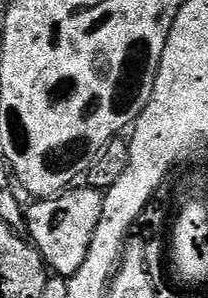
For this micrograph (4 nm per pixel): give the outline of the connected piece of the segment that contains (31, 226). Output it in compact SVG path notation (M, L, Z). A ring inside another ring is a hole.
M68 188L54 198L32 201L32 206L28 205L25 210L25 230L30 241L47 263L48 271L65 279L72 278L77 268L85 264L85 255L89 252L89 244L93 244L93 232L97 232L103 211L104 191L79 189Z

